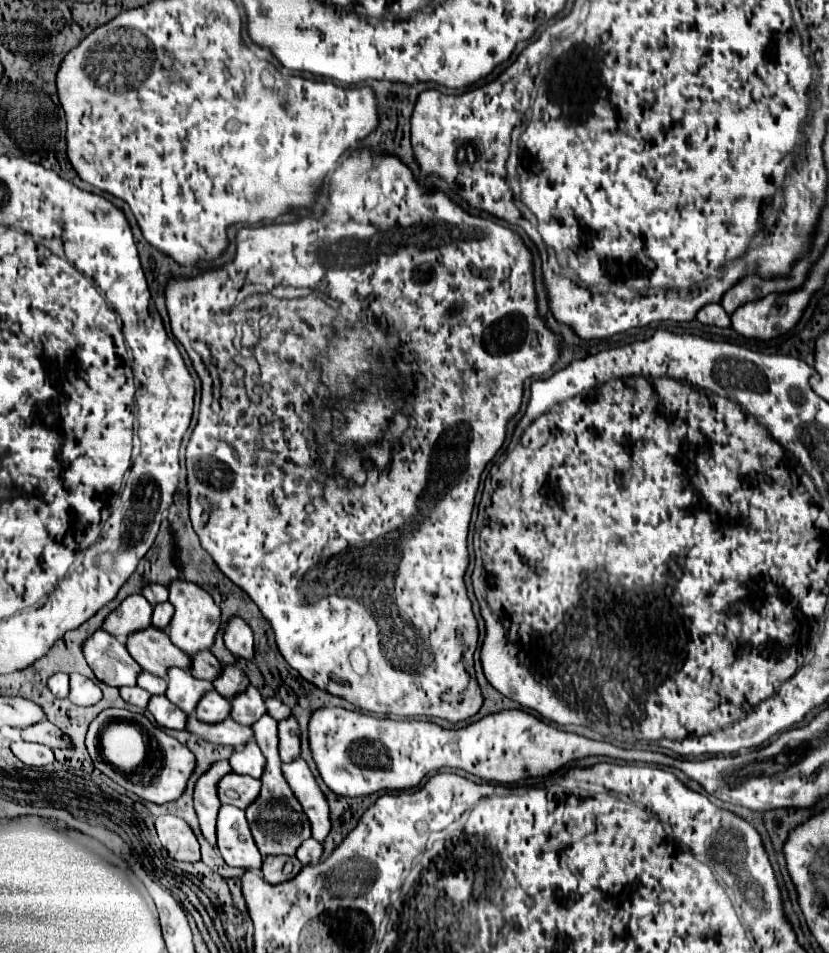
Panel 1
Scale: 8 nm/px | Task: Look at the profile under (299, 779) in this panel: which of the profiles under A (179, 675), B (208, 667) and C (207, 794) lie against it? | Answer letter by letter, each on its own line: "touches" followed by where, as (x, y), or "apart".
A: apart
B: apart
C: apart

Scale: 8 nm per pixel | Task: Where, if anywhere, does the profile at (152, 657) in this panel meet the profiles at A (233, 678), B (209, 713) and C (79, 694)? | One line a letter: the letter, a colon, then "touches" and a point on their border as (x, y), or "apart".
A: apart
B: apart
C: apart

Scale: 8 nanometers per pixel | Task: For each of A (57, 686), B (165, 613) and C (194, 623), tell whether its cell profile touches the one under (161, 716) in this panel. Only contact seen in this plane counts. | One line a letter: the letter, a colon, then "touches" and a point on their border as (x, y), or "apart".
A: apart
B: apart
C: apart

